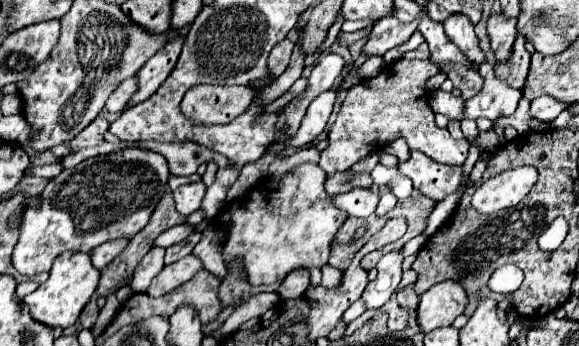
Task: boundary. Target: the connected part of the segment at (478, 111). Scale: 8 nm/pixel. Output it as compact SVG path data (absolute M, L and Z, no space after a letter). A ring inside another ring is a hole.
M484 62L482 66L478 66L480 76L484 78L484 88L482 92L478 92L474 98L464 102L464 118L490 118L496 120L504 114L512 114L518 106L518 100L522 98L522 92L506 86L504 82L500 82L498 78L494 78L494 70L492 64Z

